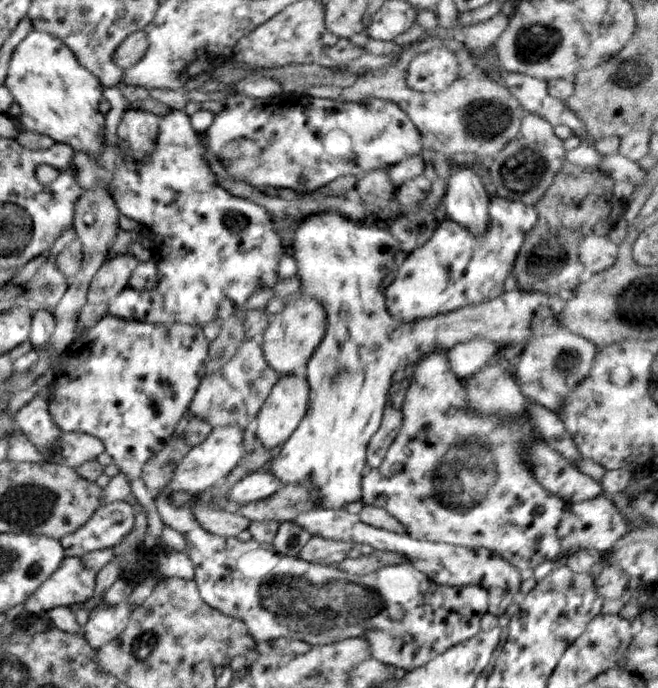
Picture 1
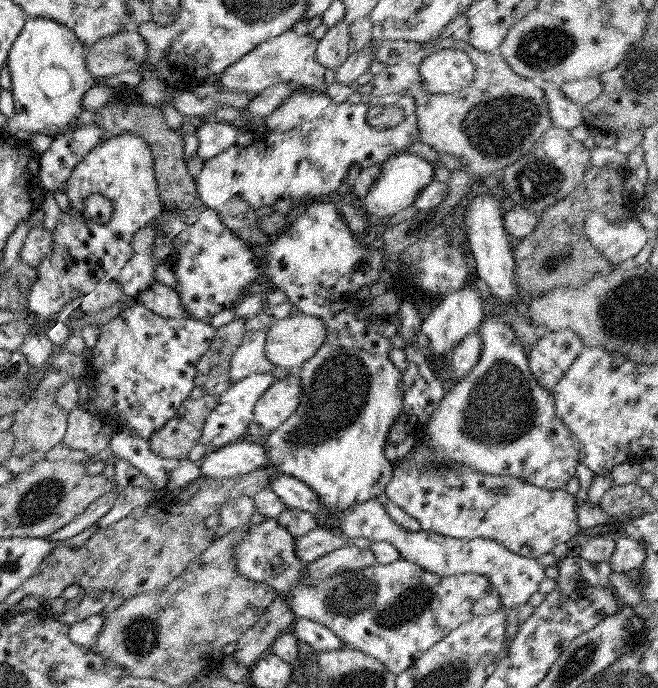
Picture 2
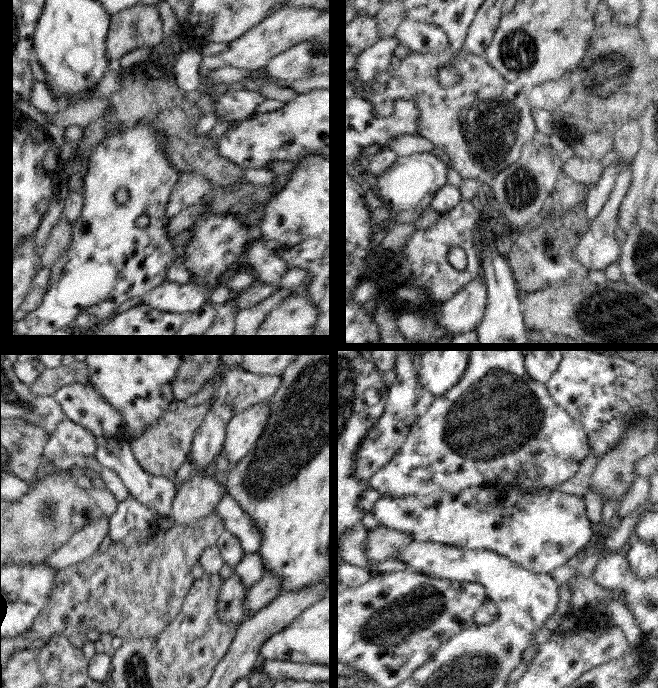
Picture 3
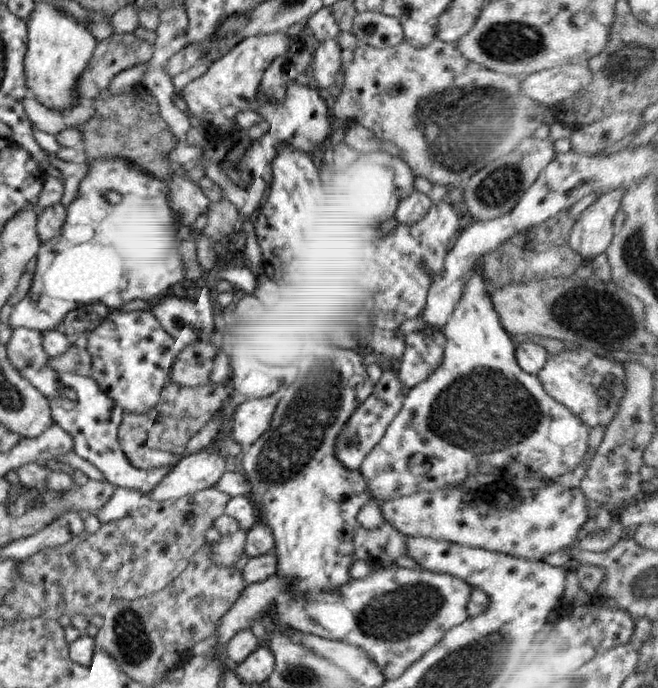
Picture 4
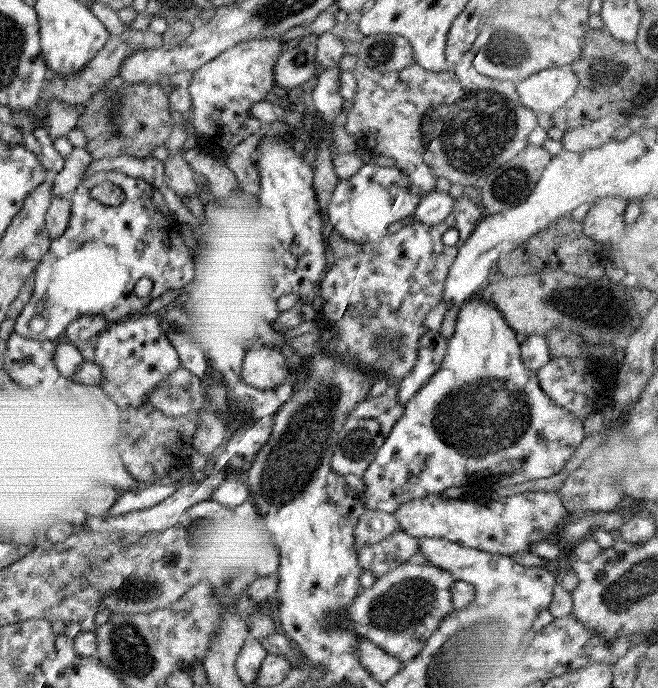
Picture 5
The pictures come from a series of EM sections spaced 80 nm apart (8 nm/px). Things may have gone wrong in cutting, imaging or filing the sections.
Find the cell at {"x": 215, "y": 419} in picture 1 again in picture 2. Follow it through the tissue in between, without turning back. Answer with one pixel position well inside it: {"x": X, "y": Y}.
{"x": 250, "y": 361}

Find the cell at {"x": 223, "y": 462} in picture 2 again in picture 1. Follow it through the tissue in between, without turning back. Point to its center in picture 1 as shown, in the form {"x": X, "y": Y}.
{"x": 253, "y": 488}

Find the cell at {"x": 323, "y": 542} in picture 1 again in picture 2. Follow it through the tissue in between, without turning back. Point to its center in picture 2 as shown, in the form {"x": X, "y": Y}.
{"x": 310, "y": 547}

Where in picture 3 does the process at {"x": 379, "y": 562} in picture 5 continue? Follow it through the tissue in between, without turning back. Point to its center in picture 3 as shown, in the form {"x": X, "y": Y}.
{"x": 386, "y": 541}

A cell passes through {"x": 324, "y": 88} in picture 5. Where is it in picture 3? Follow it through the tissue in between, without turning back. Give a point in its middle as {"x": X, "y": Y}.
{"x": 375, "y": 60}

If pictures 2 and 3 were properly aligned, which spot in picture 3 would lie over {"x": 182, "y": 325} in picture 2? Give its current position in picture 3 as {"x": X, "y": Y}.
{"x": 178, "y": 315}

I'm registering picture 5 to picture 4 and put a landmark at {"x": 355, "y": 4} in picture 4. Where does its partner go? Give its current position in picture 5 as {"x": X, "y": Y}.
{"x": 363, "y": 24}

